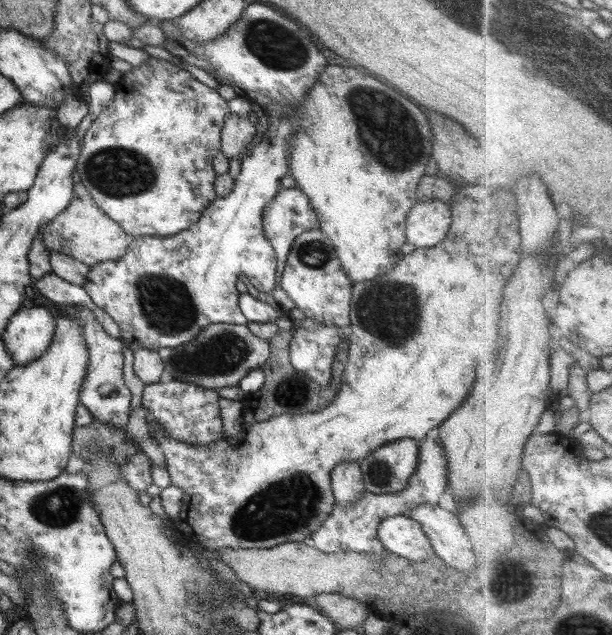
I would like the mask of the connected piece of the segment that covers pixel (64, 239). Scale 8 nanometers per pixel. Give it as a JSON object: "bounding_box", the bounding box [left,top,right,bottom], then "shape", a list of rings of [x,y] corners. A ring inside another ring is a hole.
{"bounding_box":[40,184,131,266],"shape":[[[75,184],[70,204],[54,219],[40,228],[42,243],[51,249],[69,255],[82,263],[93,266],[102,261],[117,260],[126,254],[131,237],[122,226],[110,219],[92,200],[81,184]]]}

